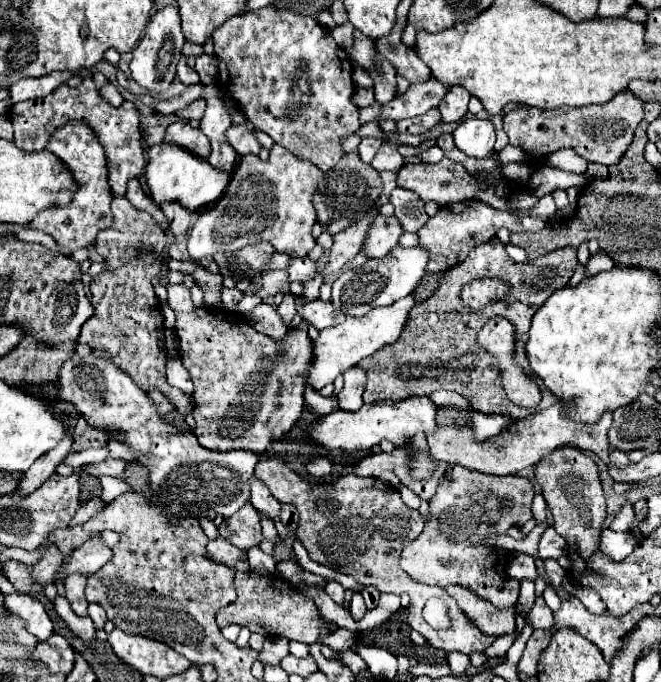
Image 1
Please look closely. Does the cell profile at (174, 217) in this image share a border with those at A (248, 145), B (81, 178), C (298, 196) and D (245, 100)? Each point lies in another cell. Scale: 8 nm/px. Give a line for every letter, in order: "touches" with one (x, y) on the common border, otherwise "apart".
A: apart
B: apart
C: touches (191, 223)
D: apart

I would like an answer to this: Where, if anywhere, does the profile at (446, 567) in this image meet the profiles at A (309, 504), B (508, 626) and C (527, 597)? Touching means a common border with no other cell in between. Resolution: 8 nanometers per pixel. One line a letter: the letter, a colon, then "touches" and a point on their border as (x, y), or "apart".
A: touches (406, 572)
B: touches (480, 596)
C: touches (518, 594)

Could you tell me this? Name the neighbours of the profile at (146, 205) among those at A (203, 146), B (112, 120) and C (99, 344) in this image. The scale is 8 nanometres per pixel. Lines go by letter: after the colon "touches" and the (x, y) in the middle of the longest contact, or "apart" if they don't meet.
A: apart
B: touches (127, 183)
C: touches (148, 214)

